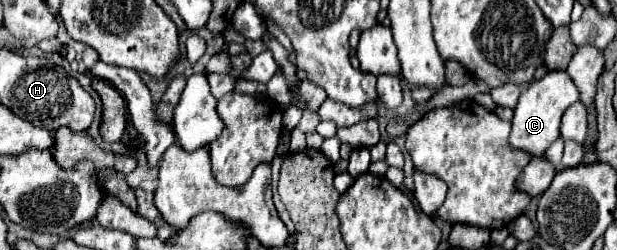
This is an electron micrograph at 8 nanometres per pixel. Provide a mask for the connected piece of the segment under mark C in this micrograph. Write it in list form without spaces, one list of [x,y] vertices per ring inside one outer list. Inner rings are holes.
[[[549,71],[543,79],[533,81],[519,97],[513,115],[513,129],[509,135],[511,147],[525,149],[531,155],[543,155],[545,149],[559,137],[559,123],[561,115],[567,107],[579,101],[579,91],[573,79],[565,71]]]

